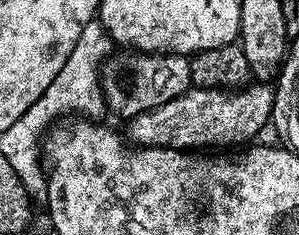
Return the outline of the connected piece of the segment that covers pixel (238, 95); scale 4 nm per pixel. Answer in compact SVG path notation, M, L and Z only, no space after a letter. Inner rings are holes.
M265 82L250 83L236 90L191 86L182 96L158 108L141 112L128 121L127 136L142 148L197 150L200 144L239 144L260 134L273 115L274 89Z

